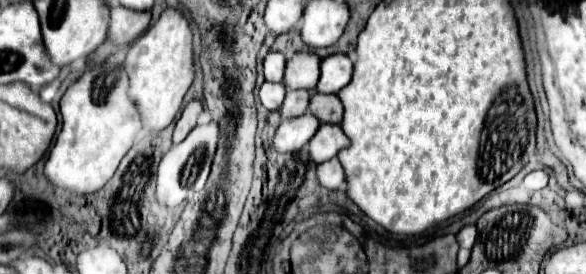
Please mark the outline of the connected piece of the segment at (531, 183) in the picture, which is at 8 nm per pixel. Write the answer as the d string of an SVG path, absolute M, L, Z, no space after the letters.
M535 170L535 172L531 172L531 174L525 176L523 184L525 184L529 190L541 190L541 188L547 186L547 176L545 176L543 170Z

